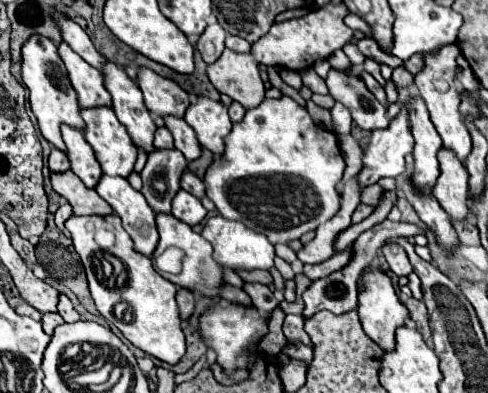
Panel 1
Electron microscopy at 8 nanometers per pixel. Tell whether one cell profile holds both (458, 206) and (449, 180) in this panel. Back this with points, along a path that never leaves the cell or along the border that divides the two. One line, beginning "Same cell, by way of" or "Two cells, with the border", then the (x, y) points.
Same cell, by way of (451, 193)

